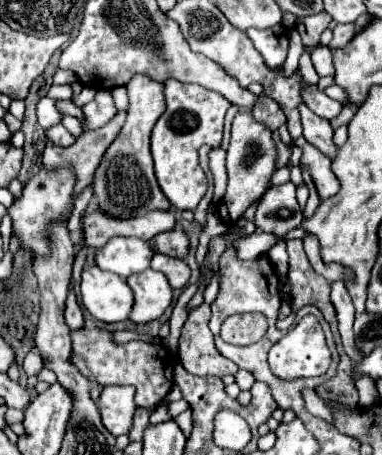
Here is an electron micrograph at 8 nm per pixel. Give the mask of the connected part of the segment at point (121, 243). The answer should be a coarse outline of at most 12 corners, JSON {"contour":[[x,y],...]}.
{"contour":[[134,237],[96,249],[100,269],[128,277],[150,267],[152,249]]}

